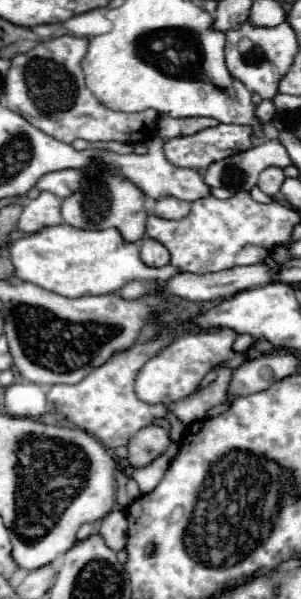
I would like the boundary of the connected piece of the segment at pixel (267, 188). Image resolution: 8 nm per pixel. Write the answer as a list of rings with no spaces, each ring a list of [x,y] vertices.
[[[266,168],[262,174],[260,174],[260,180],[258,180],[258,186],[264,194],[268,196],[276,196],[280,192],[280,186],[284,182],[284,170],[282,168]]]

